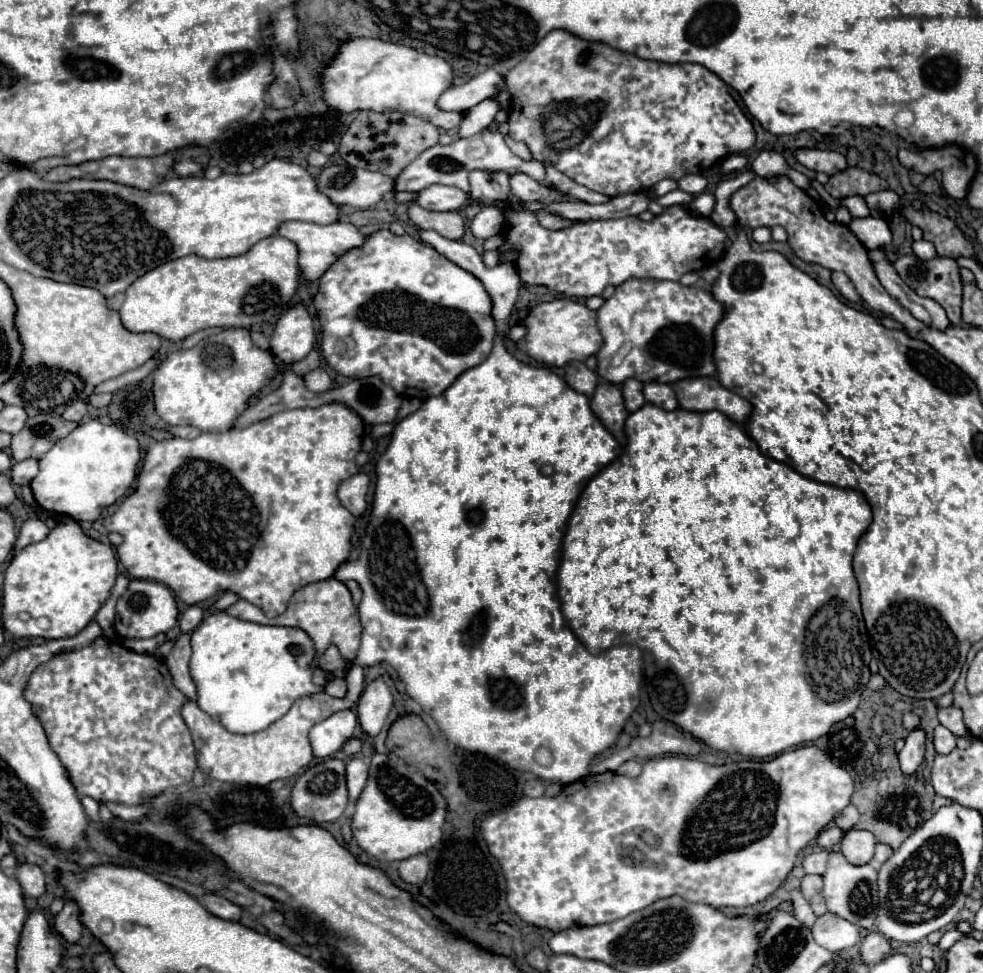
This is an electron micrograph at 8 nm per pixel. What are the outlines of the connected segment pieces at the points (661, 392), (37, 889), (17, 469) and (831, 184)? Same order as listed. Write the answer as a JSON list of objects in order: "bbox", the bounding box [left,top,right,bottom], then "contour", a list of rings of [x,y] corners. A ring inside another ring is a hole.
[{"bbox":[643,382,677,410],"contour":[[[647,382],[647,384],[643,386],[643,394],[645,394],[645,400],[647,400],[647,402],[657,404],[659,408],[665,408],[665,410],[677,408],[677,398],[675,398],[675,392],[673,392],[671,384]]]},{"bbox":[15,864,45,898],"contour":[[[19,864],[15,866],[15,878],[19,880],[23,894],[39,898],[45,892],[45,874],[35,864]]]},{"bbox":[11,458,39,486],"contour":[[[29,458],[29,460],[23,460],[23,462],[15,462],[13,468],[11,468],[11,478],[13,478],[13,484],[17,486],[23,486],[23,484],[29,484],[39,472],[39,462]]]},{"bbox":[825,166,887,198],"contour":[[[849,166],[843,172],[829,176],[829,180],[825,184],[825,190],[833,198],[843,198],[843,196],[853,196],[853,194],[867,196],[871,192],[879,192],[885,188],[887,188],[885,180],[881,180],[875,174],[861,170],[857,166]]]}]

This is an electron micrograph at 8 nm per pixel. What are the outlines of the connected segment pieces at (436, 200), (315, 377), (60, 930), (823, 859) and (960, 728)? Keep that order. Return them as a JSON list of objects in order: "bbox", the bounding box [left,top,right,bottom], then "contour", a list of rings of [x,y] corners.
[{"bbox":[417,184,479,210],"contour":[[[433,184],[421,190],[417,202],[429,210],[459,210],[463,206],[479,204],[467,192],[453,186],[441,186],[441,184]]]},{"bbox":[305,368,333,392],"contour":[[[317,368],[305,376],[305,386],[311,392],[327,392],[333,386],[333,380],[329,378],[329,374],[323,368]]]},{"bbox":[53,900,83,944],"contour":[[[69,900],[69,902],[63,906],[63,910],[55,916],[55,922],[53,922],[57,934],[61,934],[61,936],[63,936],[67,942],[71,942],[71,944],[75,944],[75,942],[81,938],[81,930],[83,930],[83,926],[81,926],[81,922],[79,922],[77,916],[79,916],[77,904]]]},{"bbox":[803,850,829,874],"contour":[[[821,850],[817,854],[807,854],[803,858],[805,874],[823,874],[825,872],[825,864],[827,864],[827,856],[829,856],[829,850]]]},{"bbox":[939,704,967,736],"contour":[[[955,704],[939,710],[939,722],[941,722],[945,728],[949,728],[955,736],[967,734],[967,728],[965,728],[965,724],[963,724],[963,712],[961,712],[961,708],[955,706]]]}]

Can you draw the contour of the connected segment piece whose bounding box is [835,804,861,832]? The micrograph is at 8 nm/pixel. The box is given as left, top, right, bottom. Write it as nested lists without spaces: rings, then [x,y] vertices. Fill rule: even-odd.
[[[851,804],[851,806],[847,806],[843,812],[839,812],[835,820],[837,820],[837,826],[845,832],[845,830],[853,828],[853,826],[859,822],[859,816],[861,816],[861,814],[859,814],[859,810]]]

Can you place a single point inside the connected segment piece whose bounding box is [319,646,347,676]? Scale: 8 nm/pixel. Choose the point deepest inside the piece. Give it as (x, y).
(332, 661)

